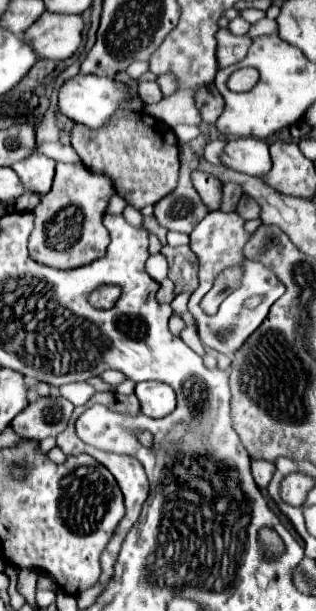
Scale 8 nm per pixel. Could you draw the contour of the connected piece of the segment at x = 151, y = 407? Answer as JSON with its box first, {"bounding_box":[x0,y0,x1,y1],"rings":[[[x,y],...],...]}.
{"bounding_box":[136,381,176,417],"rings":[[[158,381],[136,383],[136,397],[140,401],[140,411],[148,417],[164,417],[176,407],[174,389],[166,383]]]}

